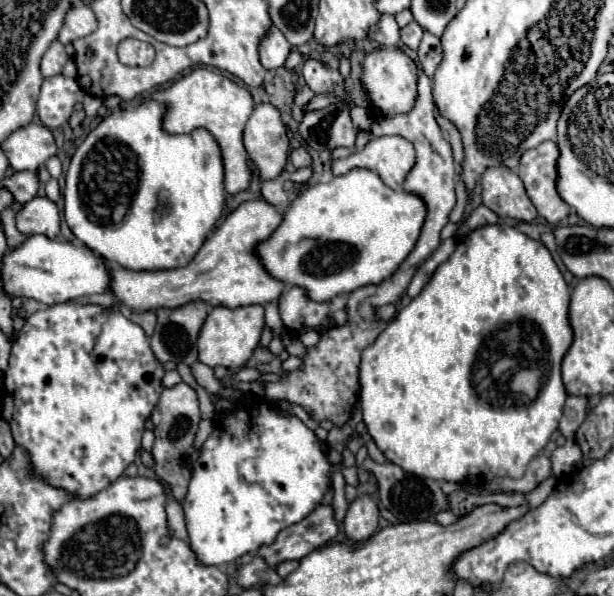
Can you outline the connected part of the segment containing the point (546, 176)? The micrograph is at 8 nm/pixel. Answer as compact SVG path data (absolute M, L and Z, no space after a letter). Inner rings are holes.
M545 141L539 147L523 153L519 171L517 171L537 213L549 225L557 225L569 215L569 205L557 195L557 189L555 189L557 157L559 157L557 143Z

